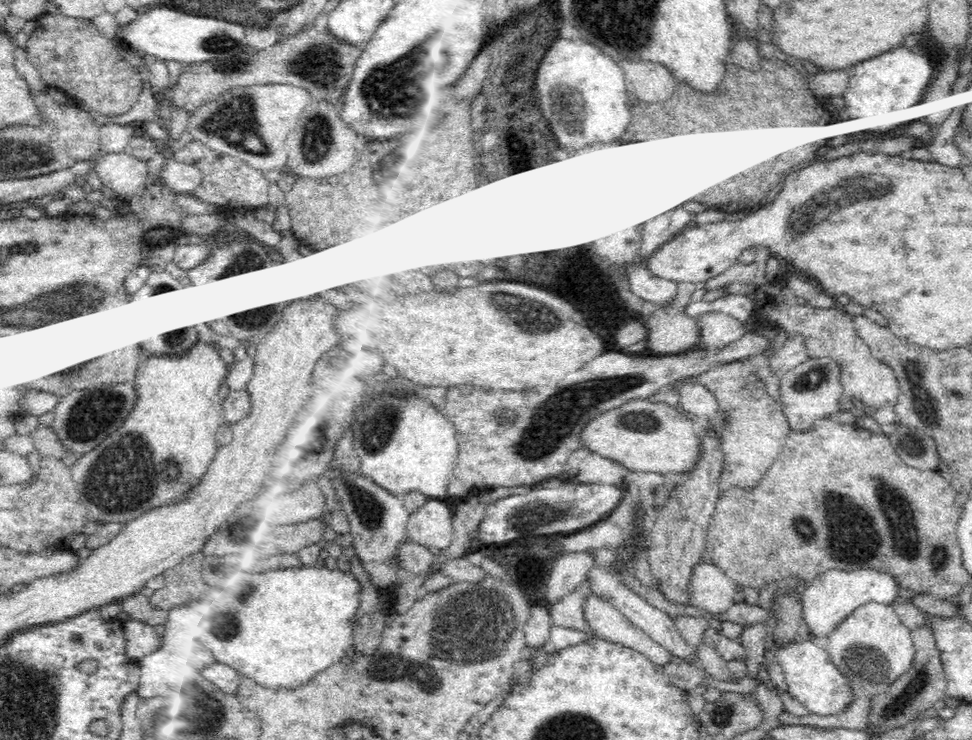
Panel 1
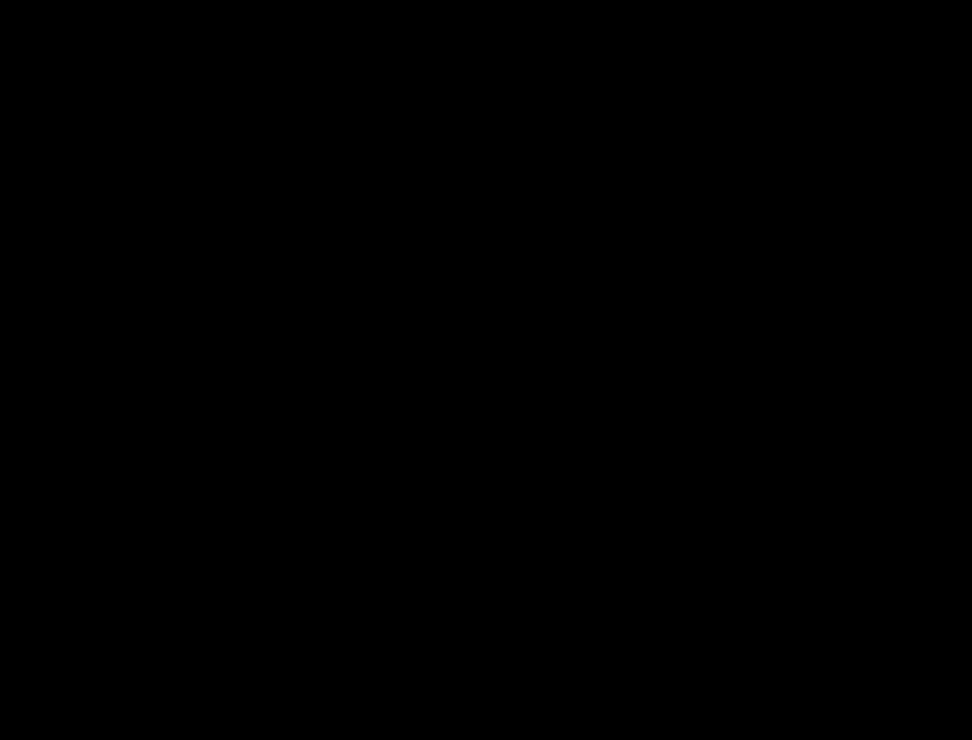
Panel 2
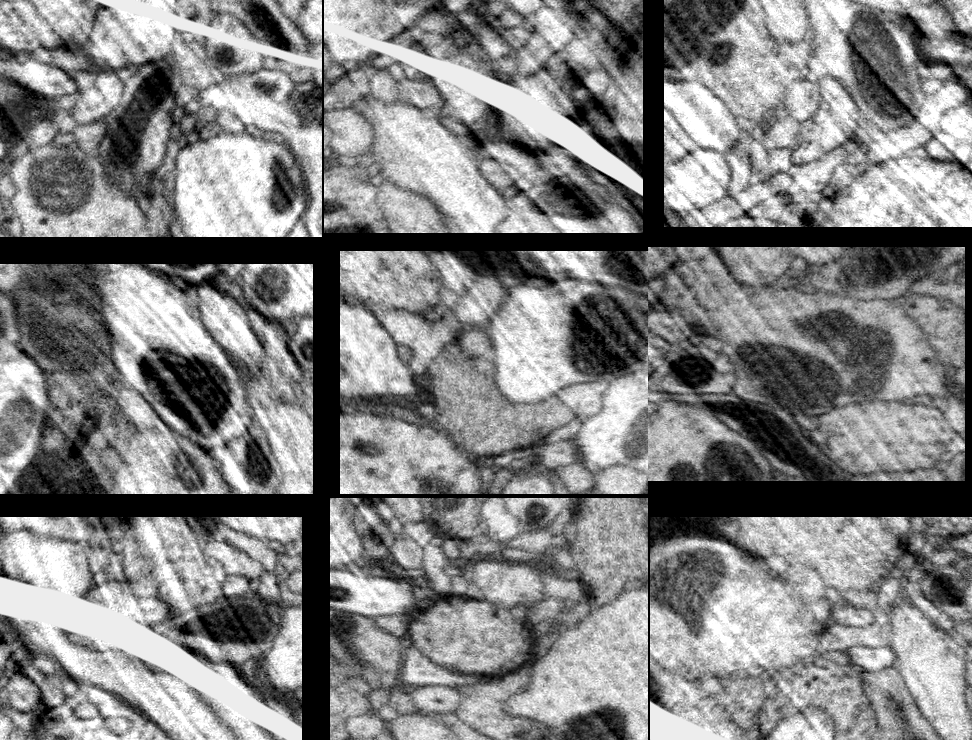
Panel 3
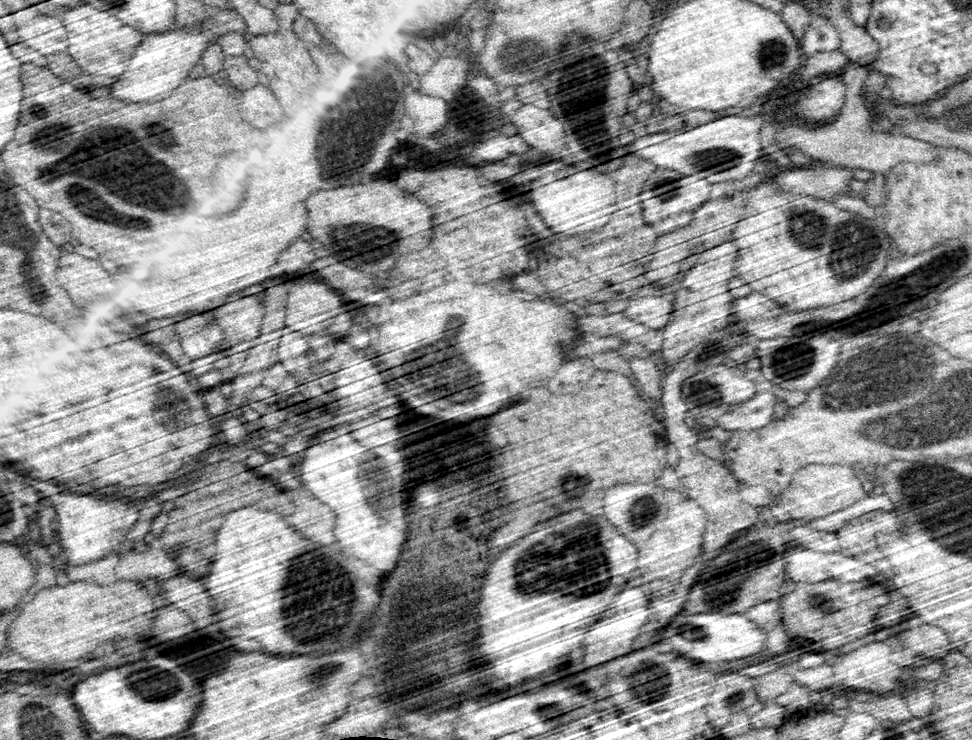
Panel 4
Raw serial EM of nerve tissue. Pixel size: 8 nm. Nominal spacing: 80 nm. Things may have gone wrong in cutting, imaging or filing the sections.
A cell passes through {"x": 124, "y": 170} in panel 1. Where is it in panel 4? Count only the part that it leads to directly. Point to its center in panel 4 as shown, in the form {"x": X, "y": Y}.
{"x": 818, "y": 489}

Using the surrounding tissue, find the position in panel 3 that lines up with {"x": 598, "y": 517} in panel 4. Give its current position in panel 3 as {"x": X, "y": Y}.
{"x": 222, "y": 458}

